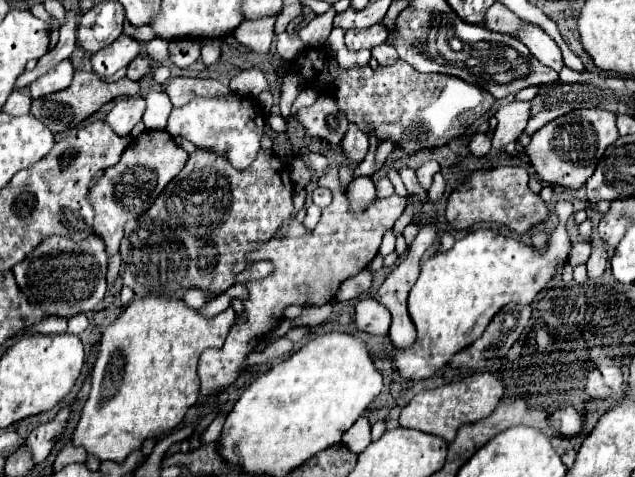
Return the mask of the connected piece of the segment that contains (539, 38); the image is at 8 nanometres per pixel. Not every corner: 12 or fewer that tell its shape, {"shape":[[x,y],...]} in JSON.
{"shape":[[539,26],[515,34],[543,66],[565,66],[559,46]]}

